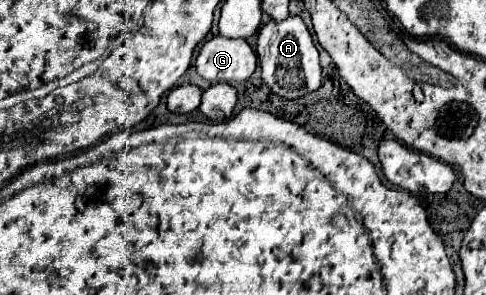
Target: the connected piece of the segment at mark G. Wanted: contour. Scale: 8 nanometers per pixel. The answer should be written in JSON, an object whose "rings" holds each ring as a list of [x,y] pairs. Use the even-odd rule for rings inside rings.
{"rings":[[[214,36],[196,58],[196,72],[212,82],[244,82],[256,70],[256,54],[246,40]]]}

